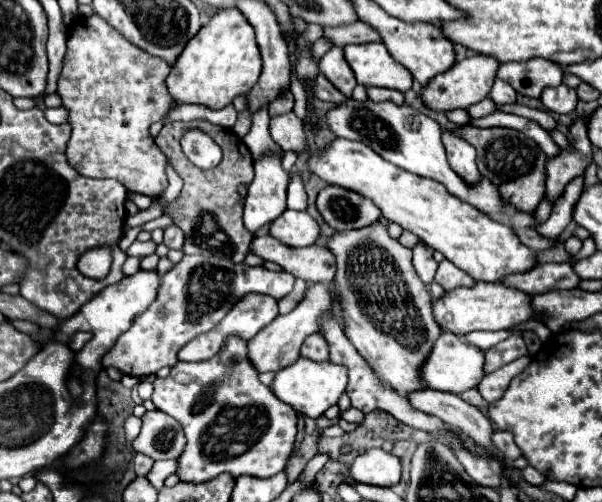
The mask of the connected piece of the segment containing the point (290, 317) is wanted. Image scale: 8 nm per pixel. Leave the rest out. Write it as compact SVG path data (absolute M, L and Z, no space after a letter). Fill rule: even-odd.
M313 284L307 288L307 296L295 306L293 312L285 314L285 316L277 316L277 320L273 320L273 324L269 324L269 328L263 328L253 340L247 342L247 358L253 364L253 368L261 374L261 372L277 372L289 364L293 364L299 358L299 348L303 344L303 340L317 332L319 324L317 318L323 312L331 312L333 308L333 296L329 292L327 284Z

